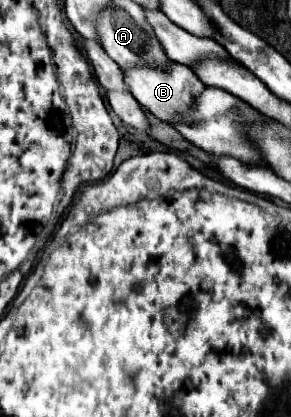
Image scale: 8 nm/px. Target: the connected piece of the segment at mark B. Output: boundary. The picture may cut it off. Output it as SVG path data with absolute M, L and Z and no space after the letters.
M174 64L170 70L162 72L162 70L152 70L152 68L132 68L132 70L124 70L124 80L130 86L132 96L140 102L140 106L144 106L146 110L150 110L156 118L164 120L164 122L178 122L182 112L190 110L194 106L194 98L206 88L202 84L202 80L192 72L192 68L184 66L184 64Z

